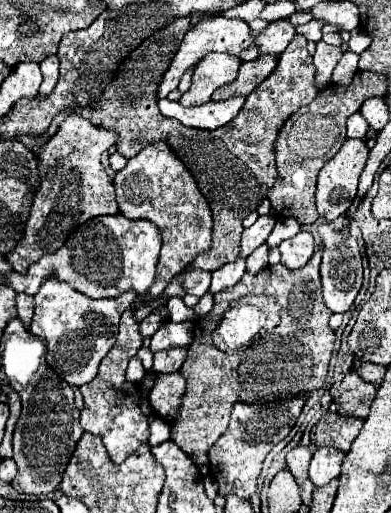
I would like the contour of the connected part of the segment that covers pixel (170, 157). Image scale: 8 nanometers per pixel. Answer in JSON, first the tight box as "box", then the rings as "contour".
{"box":[113,142,213,298],"contour":[[[163,142],[147,146],[137,156],[133,156],[127,166],[115,174],[113,184],[119,212],[125,218],[151,220],[161,232],[163,248],[157,264],[157,276],[149,288],[149,294],[155,298],[165,290],[175,274],[183,272],[197,254],[209,248],[213,226],[211,210],[187,168]]]}

